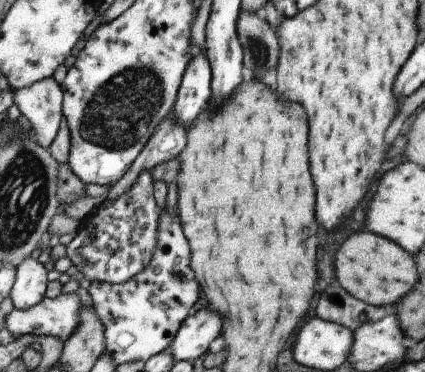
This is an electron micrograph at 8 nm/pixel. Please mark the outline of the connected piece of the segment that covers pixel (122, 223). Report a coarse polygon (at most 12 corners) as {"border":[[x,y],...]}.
{"border":[[147,169],[79,221],[67,256],[90,282],[151,262],[162,212]]}

